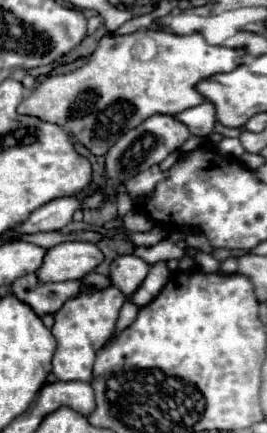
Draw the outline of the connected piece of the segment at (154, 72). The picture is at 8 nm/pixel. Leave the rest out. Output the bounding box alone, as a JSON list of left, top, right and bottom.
[19,30,247,156]

